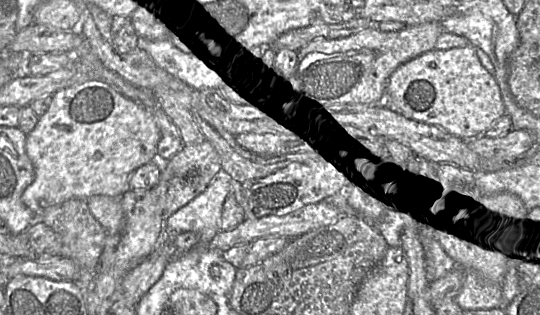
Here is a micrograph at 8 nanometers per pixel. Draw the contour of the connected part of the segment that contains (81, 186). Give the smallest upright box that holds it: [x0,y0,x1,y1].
[21,79,160,219]

